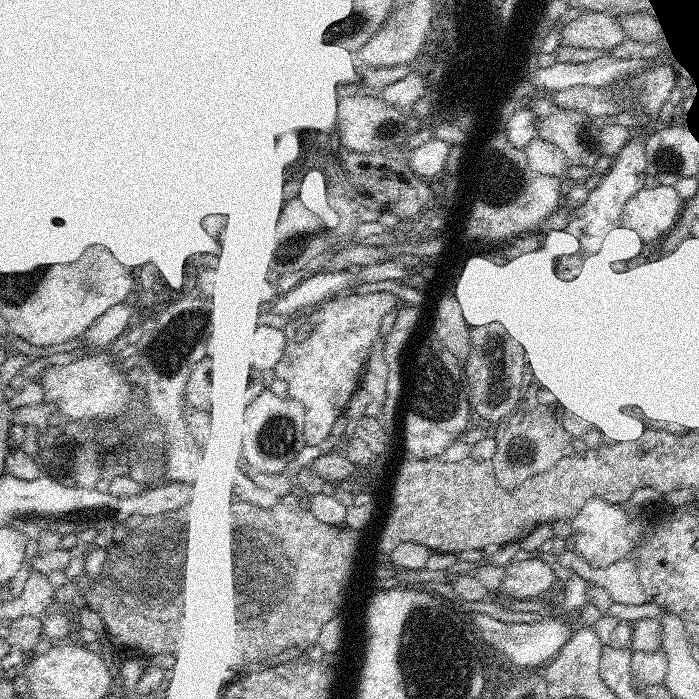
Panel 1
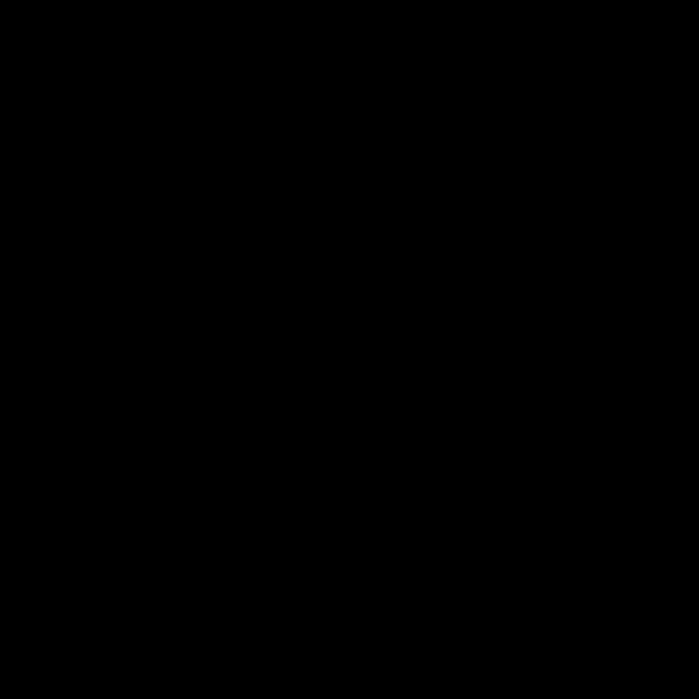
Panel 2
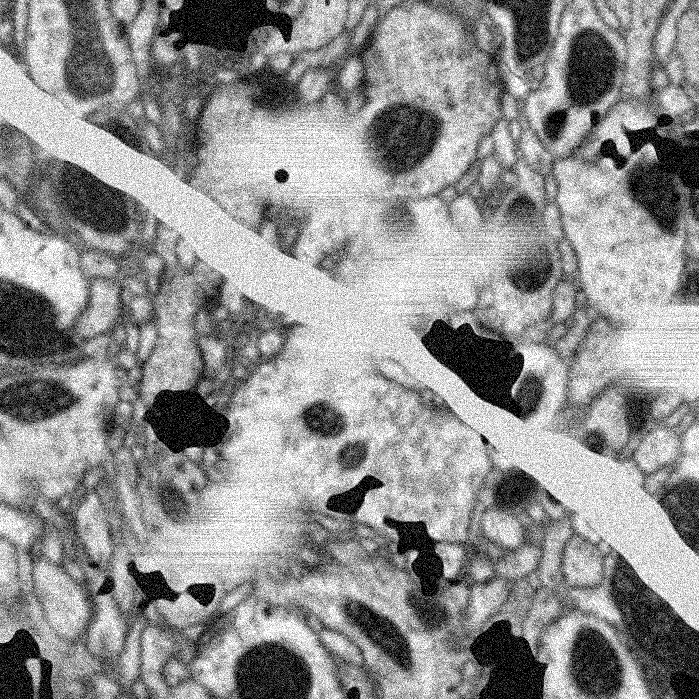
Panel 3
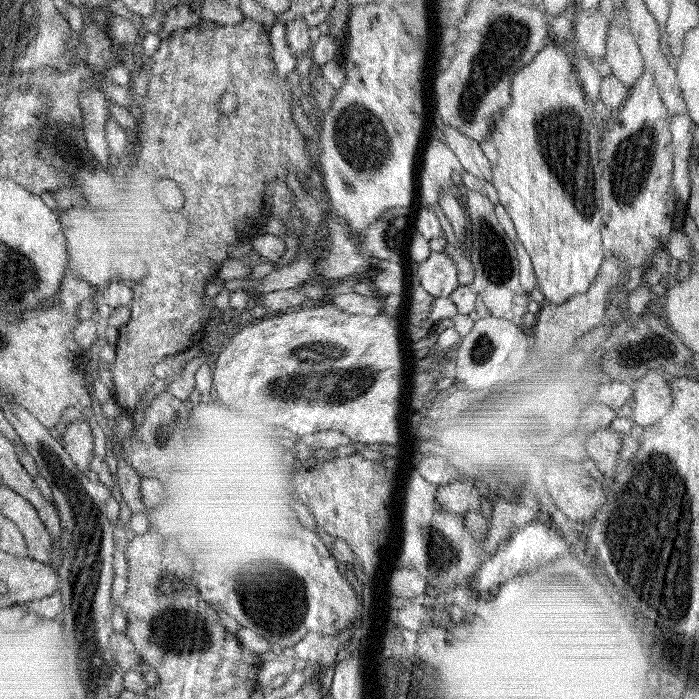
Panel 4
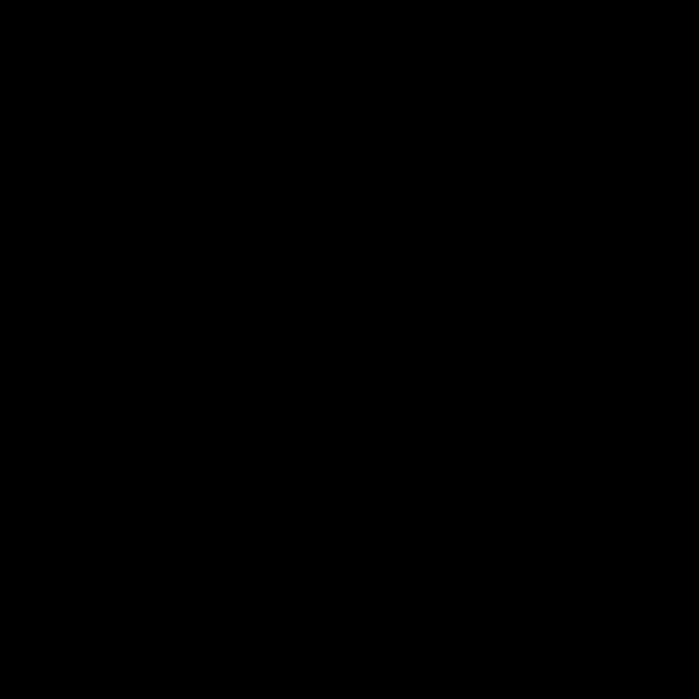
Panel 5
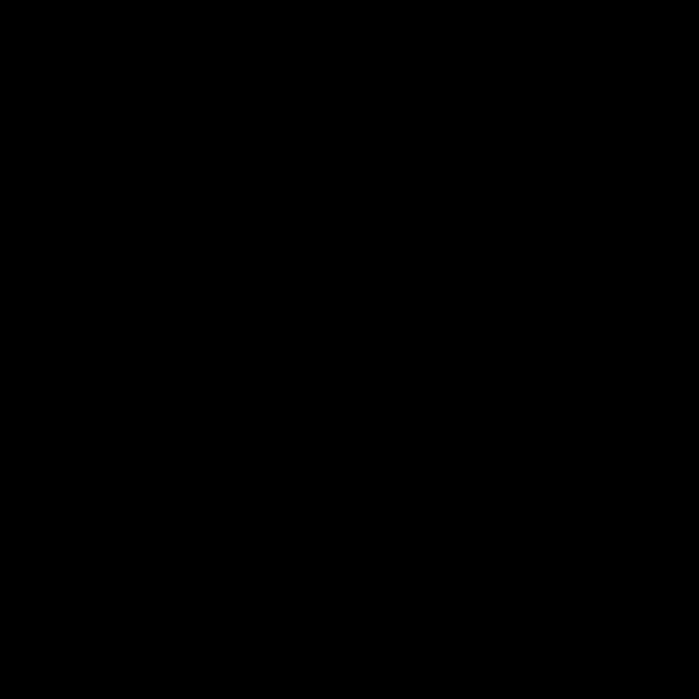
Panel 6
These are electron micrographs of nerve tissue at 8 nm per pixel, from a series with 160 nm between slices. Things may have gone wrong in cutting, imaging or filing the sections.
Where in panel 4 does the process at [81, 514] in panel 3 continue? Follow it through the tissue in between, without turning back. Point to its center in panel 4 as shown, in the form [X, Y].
[78, 440]

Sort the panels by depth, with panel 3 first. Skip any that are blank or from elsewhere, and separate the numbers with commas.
3, 4, 1

